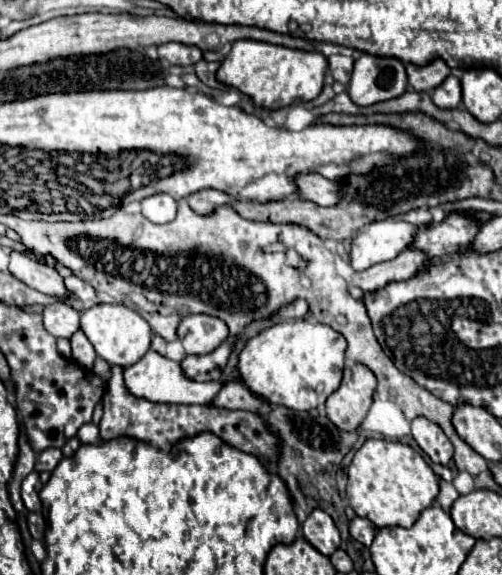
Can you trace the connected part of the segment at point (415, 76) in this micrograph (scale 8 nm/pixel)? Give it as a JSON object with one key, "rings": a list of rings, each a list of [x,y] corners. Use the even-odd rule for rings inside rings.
{"rings":[[[434,60],[428,66],[416,66],[416,64],[406,64],[406,74],[408,74],[408,84],[416,92],[430,92],[450,76],[450,68],[442,60]]]}

